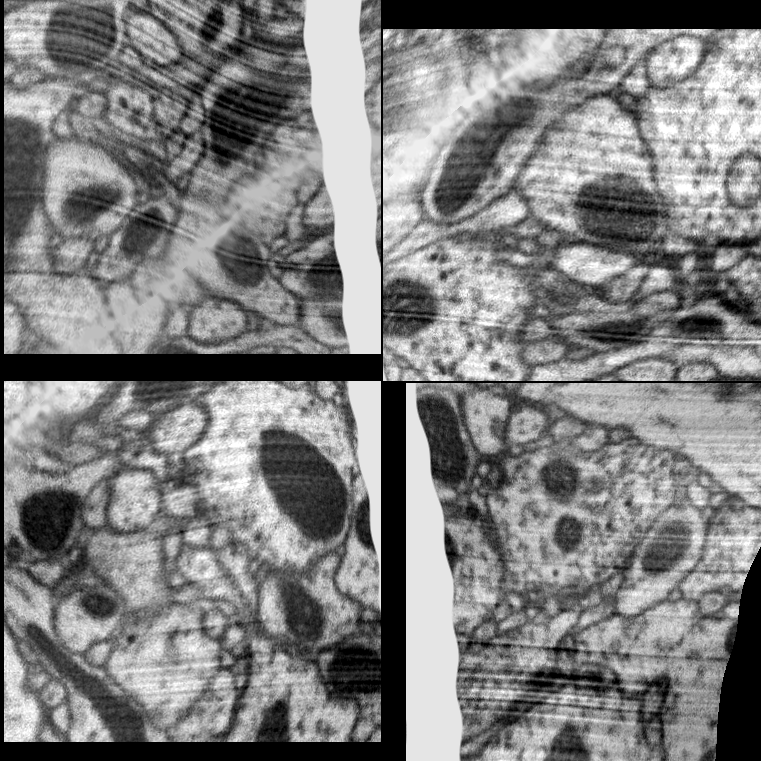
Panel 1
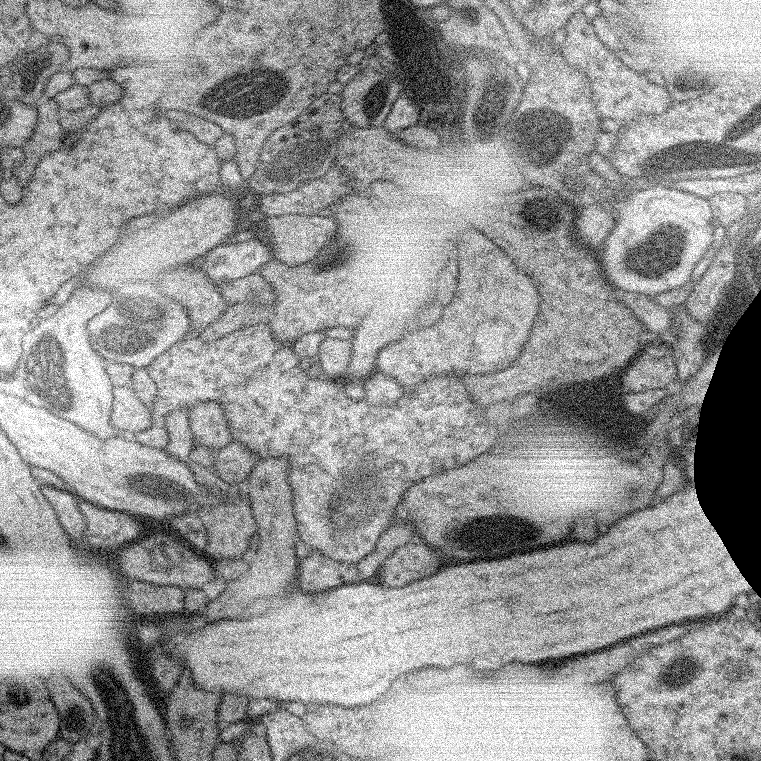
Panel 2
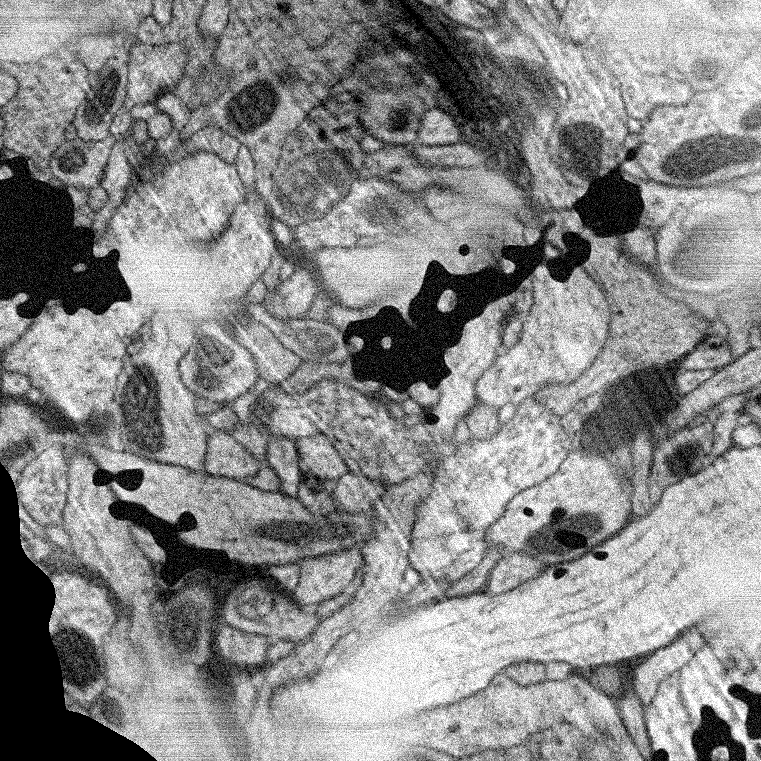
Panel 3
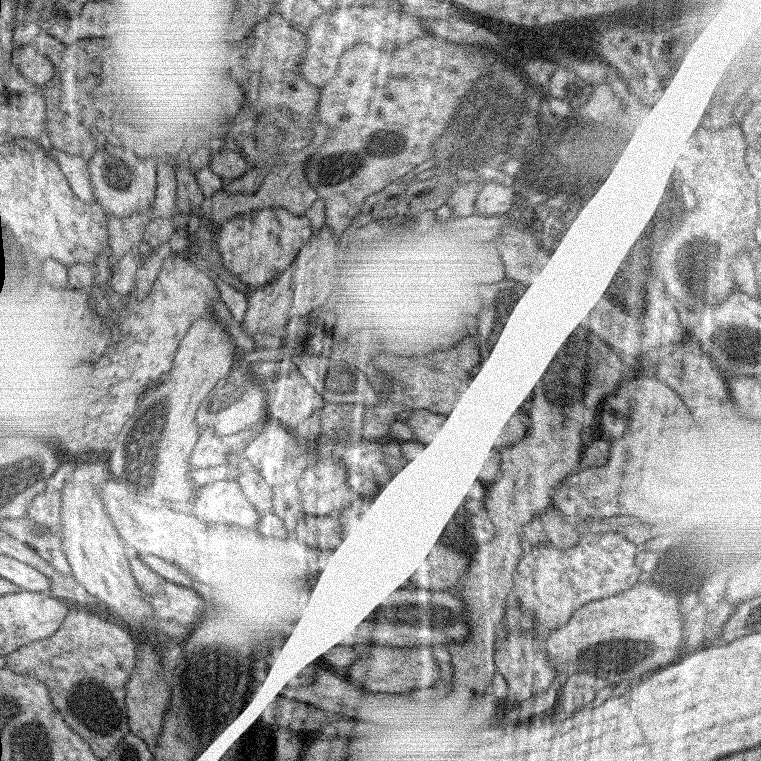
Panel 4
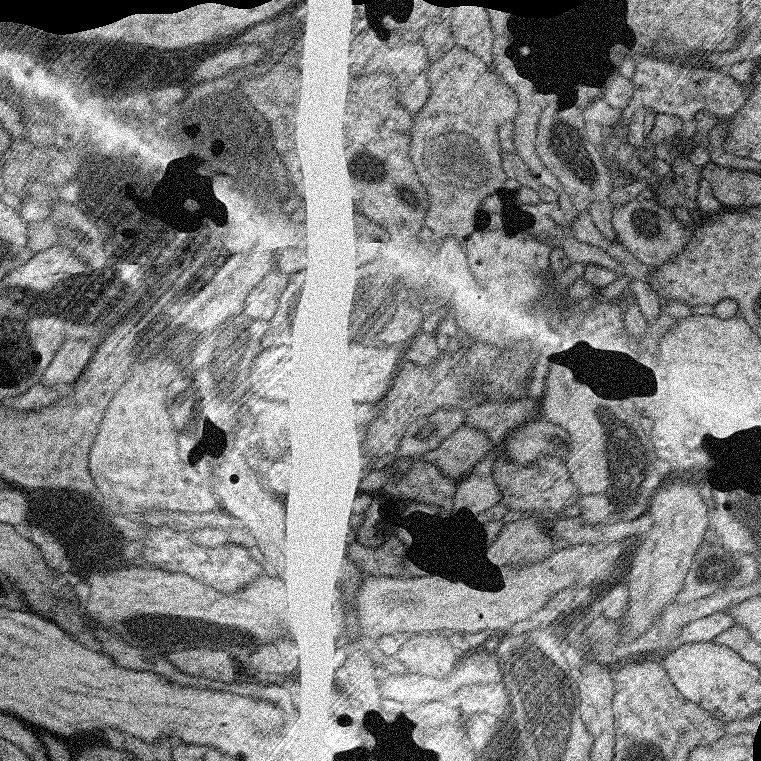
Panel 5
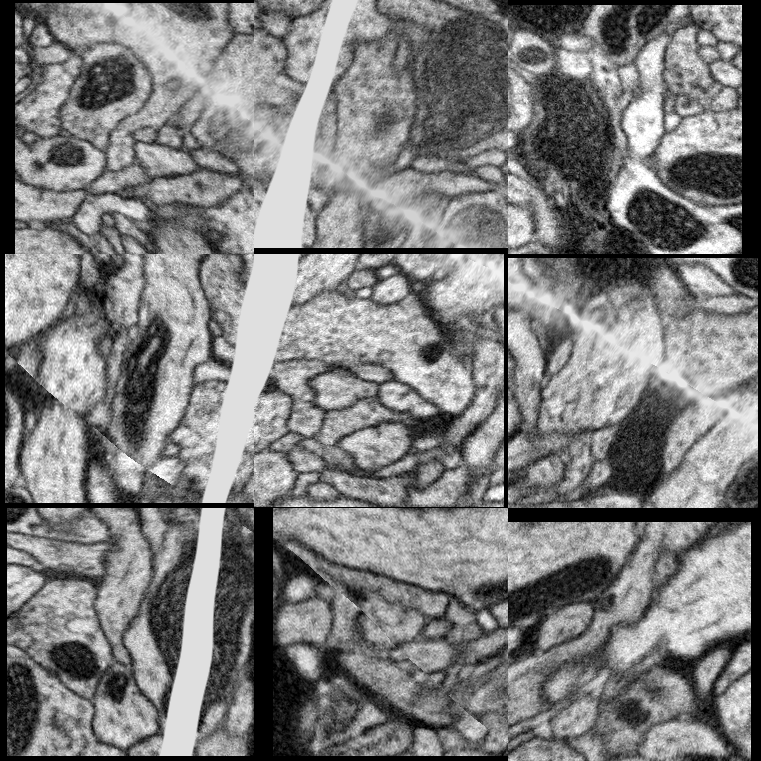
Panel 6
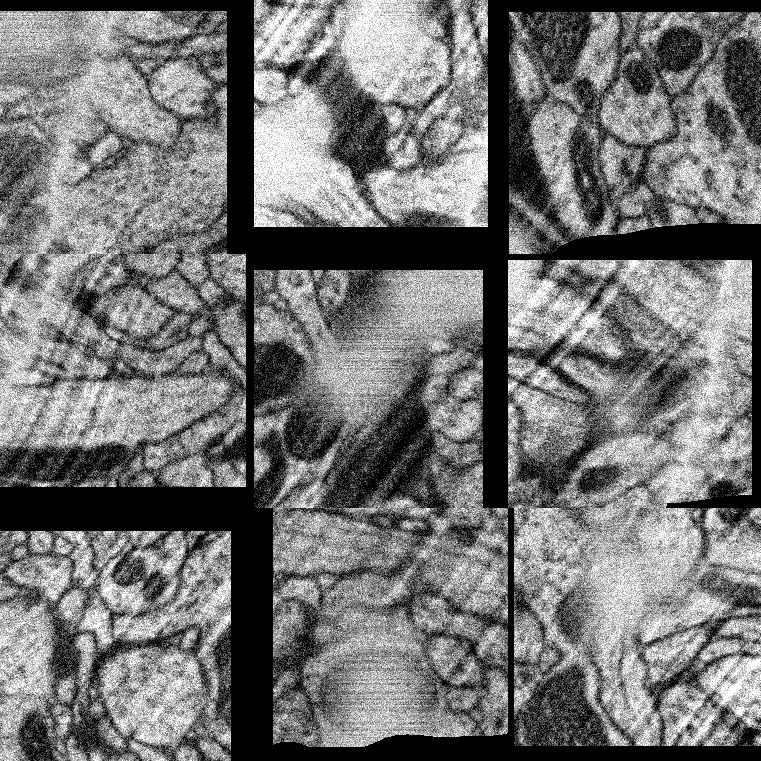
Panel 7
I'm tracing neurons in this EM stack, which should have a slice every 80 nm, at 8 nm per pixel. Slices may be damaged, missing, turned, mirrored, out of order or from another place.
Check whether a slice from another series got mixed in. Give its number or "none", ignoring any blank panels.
1

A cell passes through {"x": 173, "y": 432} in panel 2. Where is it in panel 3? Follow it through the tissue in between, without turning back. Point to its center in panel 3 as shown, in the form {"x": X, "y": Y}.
{"x": 283, "y": 456}

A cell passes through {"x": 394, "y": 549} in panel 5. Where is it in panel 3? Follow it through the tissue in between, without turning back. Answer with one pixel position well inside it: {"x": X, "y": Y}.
{"x": 355, "y": 493}

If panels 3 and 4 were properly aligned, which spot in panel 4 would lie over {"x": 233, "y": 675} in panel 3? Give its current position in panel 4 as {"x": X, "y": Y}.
{"x": 270, "y": 740}

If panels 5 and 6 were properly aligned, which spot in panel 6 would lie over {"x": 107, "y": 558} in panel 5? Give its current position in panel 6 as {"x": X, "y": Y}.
{"x": 630, "y": 467}

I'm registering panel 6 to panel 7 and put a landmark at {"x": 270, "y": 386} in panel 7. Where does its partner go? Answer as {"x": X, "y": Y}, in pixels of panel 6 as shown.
{"x": 700, "y": 185}

